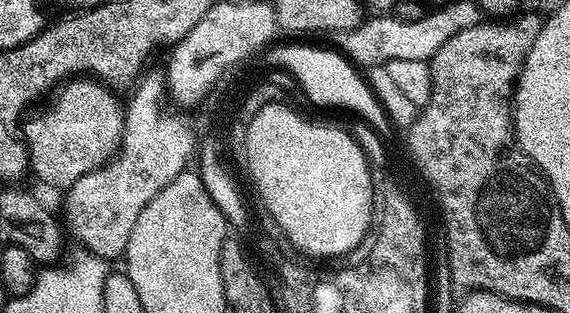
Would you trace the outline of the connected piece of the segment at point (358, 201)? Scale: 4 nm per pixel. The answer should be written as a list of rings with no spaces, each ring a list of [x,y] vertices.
[[[271,103],[264,106],[248,124],[246,139],[245,168],[250,169],[250,177],[254,180],[256,193],[267,212],[274,217],[275,223],[282,229],[282,233],[291,242],[298,253],[314,257],[336,257],[341,258],[344,253],[354,249],[366,238],[370,232],[370,216],[374,213],[374,184],[370,178],[370,164],[366,162],[366,156],[362,154],[362,149],[354,141],[349,132],[337,129],[334,125],[317,125],[314,121],[305,121],[298,113],[293,113],[286,105]]]

